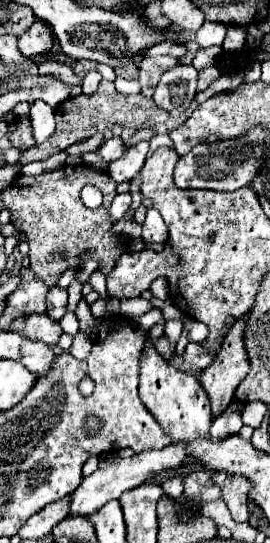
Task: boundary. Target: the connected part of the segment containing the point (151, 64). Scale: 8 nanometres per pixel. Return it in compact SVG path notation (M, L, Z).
M145 56L139 64L139 82L141 82L141 94L151 98L155 92L155 86L159 84L159 78L163 72L175 68L179 64L177 58L171 56Z

